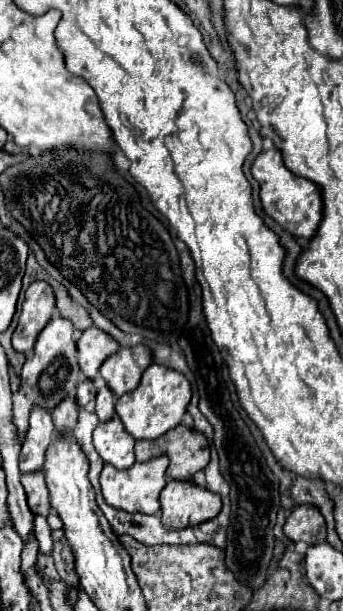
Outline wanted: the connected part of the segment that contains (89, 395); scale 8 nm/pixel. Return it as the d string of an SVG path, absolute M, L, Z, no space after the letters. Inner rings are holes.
M83 381L83 383L79 383L77 395L75 395L77 405L79 405L79 407L85 407L93 397L95 397L95 385L93 385L93 381Z

